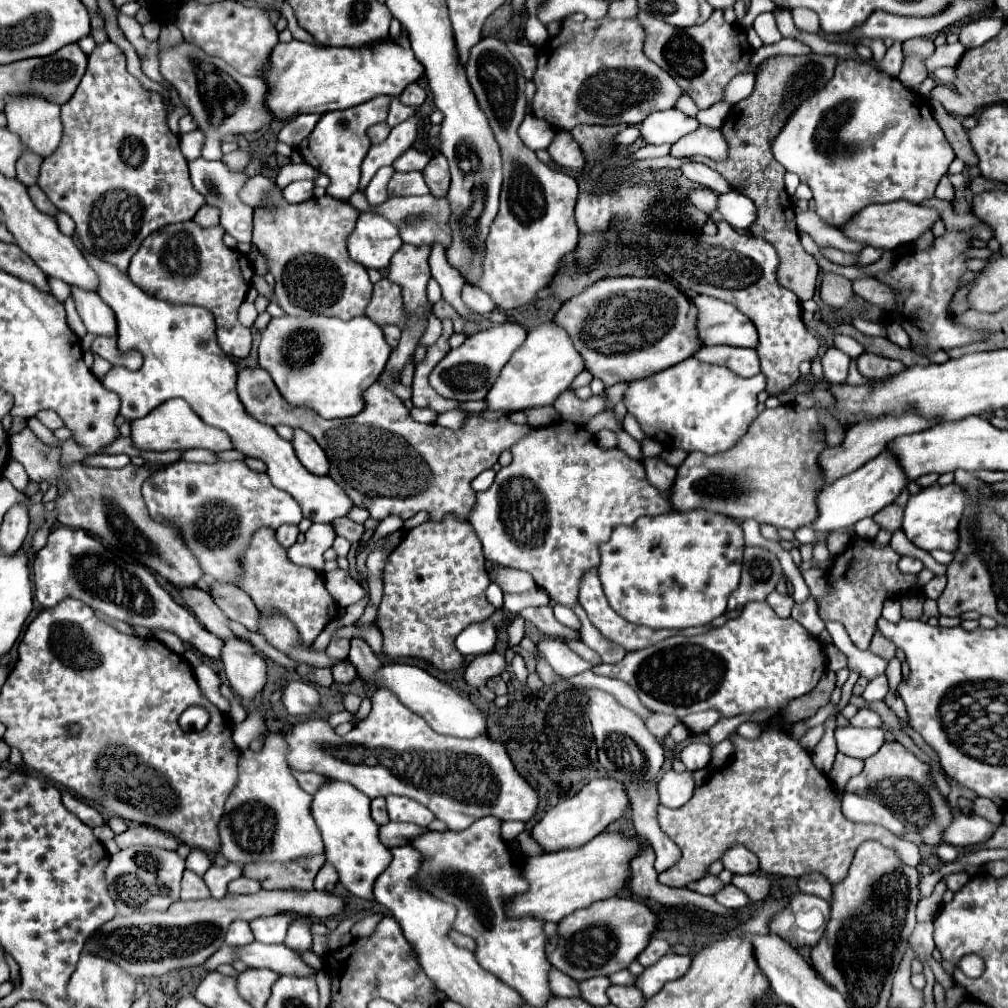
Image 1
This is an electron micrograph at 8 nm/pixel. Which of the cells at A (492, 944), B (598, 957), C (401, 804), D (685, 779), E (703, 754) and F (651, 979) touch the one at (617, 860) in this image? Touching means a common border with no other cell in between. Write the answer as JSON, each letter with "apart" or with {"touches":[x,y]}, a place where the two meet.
{"A":{"touches":[517,894]},"B":{"touches":[588,905]},"C":"apart","D":"apart","E":"apart","F":"apart"}

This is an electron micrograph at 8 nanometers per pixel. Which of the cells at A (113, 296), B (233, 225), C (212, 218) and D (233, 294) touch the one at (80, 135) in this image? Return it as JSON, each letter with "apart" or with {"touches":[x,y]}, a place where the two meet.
{"A":{"touches":[103,260]},"B":{"touches":[192,184]},"C":{"touches":[196,211]},"D":{"touches":[150,234]}}

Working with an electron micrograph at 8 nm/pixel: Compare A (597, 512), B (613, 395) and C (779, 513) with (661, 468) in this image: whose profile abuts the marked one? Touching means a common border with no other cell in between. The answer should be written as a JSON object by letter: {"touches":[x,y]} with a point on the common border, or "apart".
{"A":{"touches":[650,483]},"B":"apart","C":{"touches":[672,481]}}

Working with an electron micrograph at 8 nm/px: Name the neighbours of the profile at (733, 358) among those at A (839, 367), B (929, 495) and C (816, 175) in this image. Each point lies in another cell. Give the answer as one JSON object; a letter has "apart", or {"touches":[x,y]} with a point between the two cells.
{"A":"apart","B":"apart","C":"apart"}

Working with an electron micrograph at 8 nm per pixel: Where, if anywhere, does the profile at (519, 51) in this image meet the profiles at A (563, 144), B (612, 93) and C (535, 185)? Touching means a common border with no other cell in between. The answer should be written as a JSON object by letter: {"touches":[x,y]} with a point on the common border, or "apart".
{"A":"apart","B":{"touches":[536,63]},"C":{"touches":[516,60]}}

